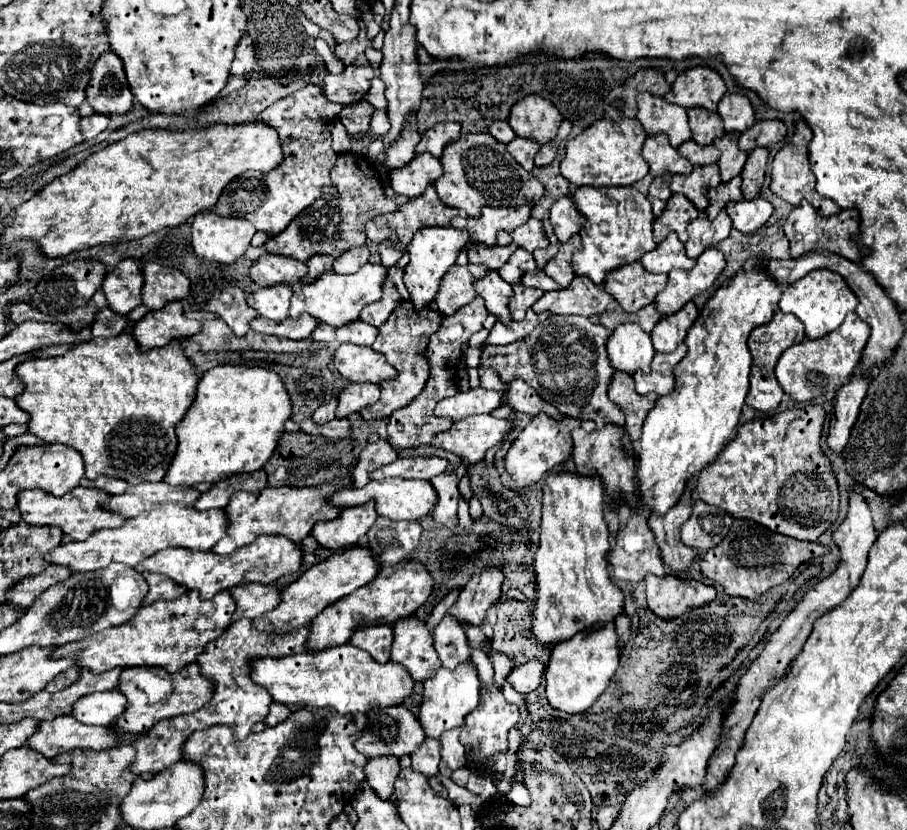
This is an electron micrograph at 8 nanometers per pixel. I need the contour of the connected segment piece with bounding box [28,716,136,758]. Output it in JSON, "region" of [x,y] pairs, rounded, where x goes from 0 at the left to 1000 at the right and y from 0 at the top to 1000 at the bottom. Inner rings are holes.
{"region":[[[66,863],[55,870],[44,870],[42,880],[31,889],[31,901],[44,906],[51,913],[62,913],[64,908],[79,904],[119,904],[123,899],[143,896],[150,887],[139,887],[135,892],[121,877],[95,875],[84,870],[79,863]]]}

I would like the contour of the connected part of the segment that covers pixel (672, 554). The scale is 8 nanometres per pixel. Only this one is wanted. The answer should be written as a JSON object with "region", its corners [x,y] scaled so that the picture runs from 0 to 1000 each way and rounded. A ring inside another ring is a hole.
{"region":[[[756,588],[752,600],[734,619],[717,619],[714,634],[723,646],[732,680],[748,696],[759,696],[763,677],[772,670],[767,660],[759,660],[750,651],[750,634],[763,622],[763,590]]]}

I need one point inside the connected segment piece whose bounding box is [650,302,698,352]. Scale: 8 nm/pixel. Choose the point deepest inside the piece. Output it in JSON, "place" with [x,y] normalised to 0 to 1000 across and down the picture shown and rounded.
{"place":[738,400]}

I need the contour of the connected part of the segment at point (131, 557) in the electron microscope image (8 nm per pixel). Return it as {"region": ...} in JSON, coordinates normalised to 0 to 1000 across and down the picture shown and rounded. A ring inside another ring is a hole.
{"region":[[[172,607],[161,610],[161,614],[137,629],[137,634],[126,639],[108,639],[93,653],[73,653],[62,663],[51,667],[55,680],[75,682],[79,689],[101,689],[119,682],[121,677],[132,677],[139,682],[150,682],[159,672],[172,667],[181,660],[207,660],[207,663],[232,663],[243,648],[247,648],[251,627],[247,614],[218,617],[214,612],[201,612],[194,607]]]}

